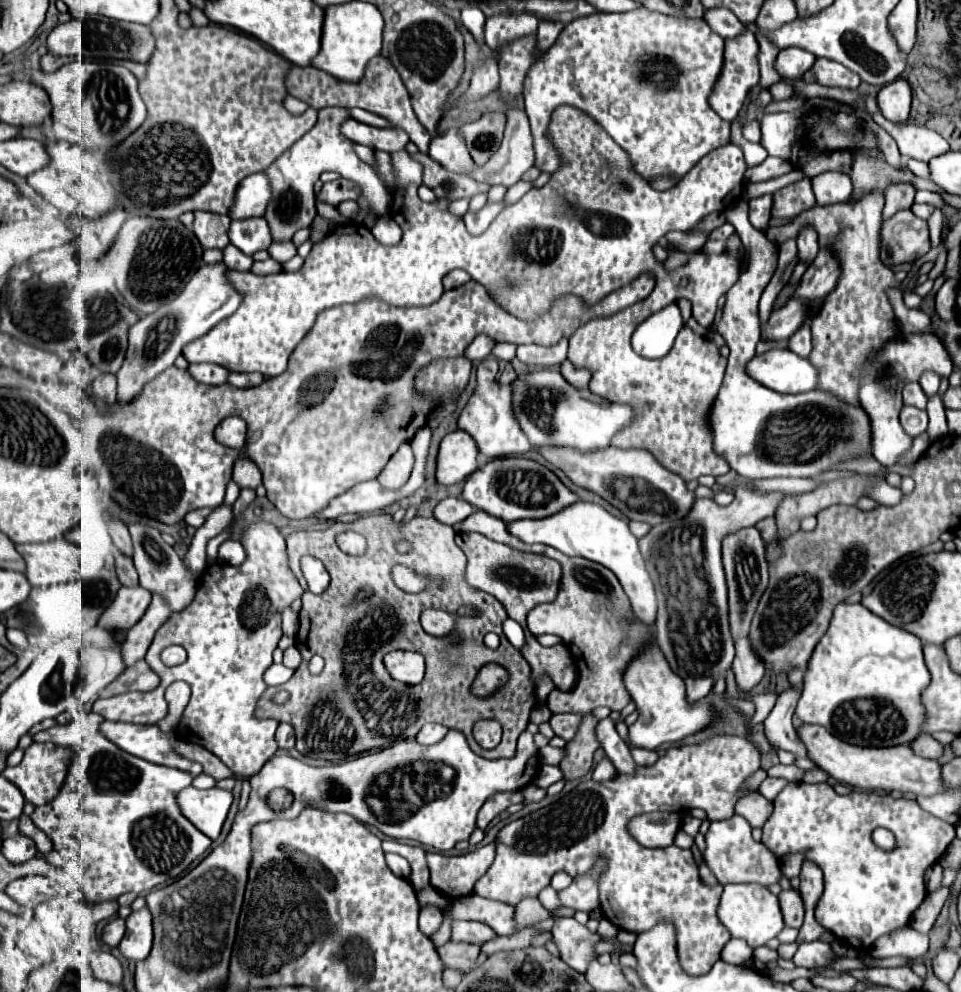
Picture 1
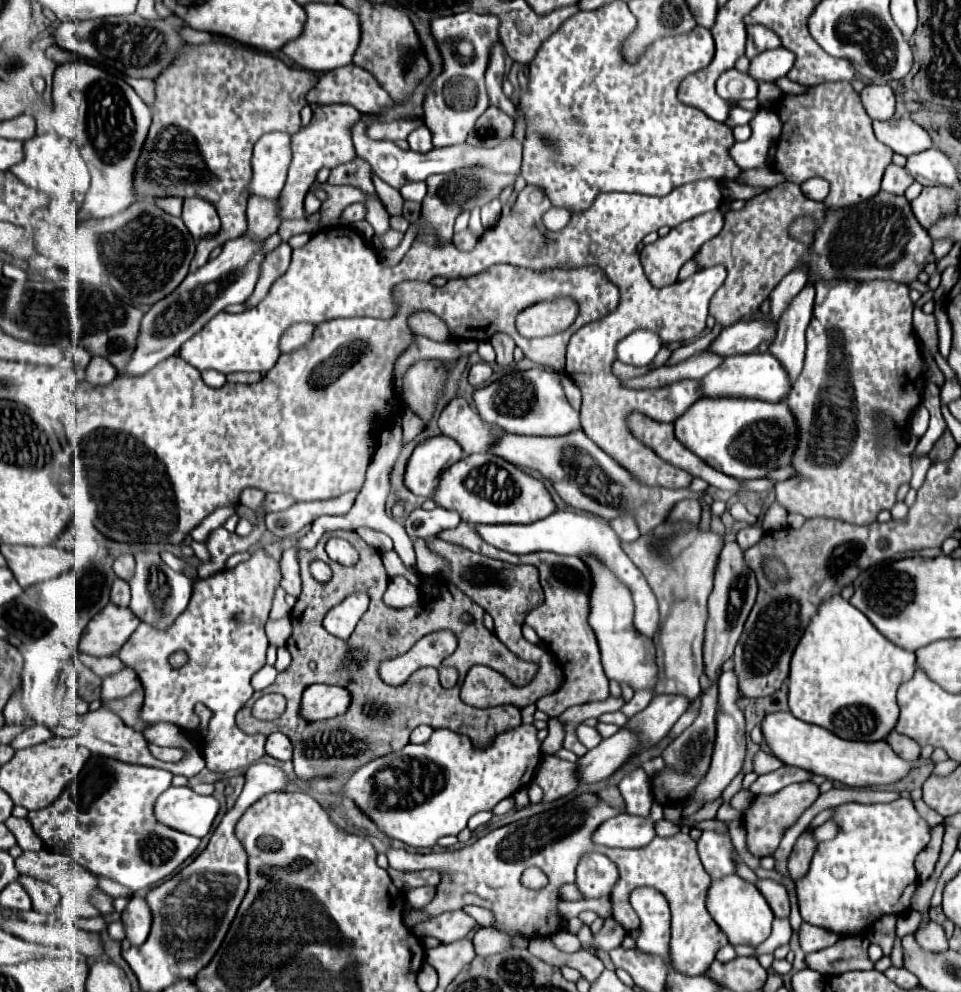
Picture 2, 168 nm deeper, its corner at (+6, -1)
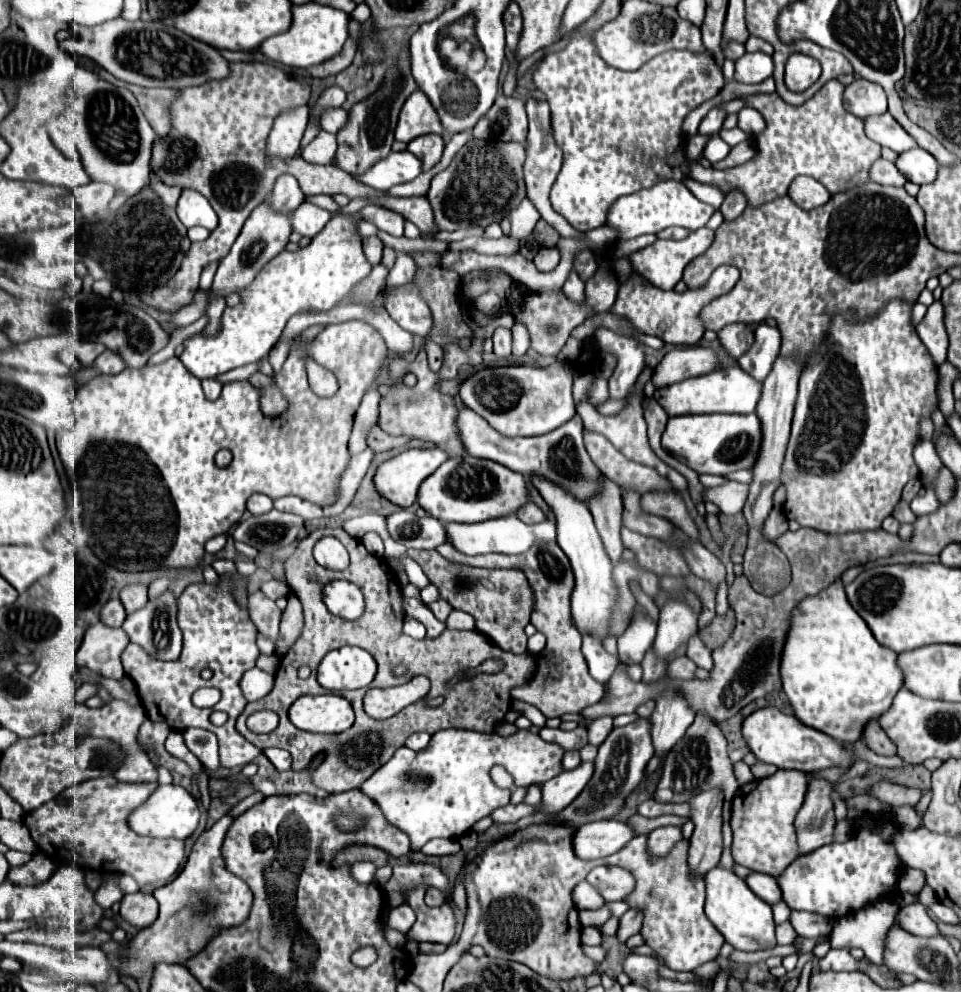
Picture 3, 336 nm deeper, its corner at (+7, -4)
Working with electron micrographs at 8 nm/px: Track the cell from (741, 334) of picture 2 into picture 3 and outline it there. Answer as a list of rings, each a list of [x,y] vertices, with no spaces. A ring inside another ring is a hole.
[[[689,346],[689,348],[675,348],[667,352],[667,356],[659,362],[653,374],[655,388],[665,388],[675,382],[709,374],[717,368],[717,354],[705,346]]]

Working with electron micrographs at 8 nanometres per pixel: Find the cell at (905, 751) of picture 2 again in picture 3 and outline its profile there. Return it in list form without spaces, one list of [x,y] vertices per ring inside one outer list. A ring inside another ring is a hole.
[[[873,722],[873,726],[869,726],[869,730],[865,730],[865,744],[875,754],[881,754],[881,756],[895,756],[897,754],[897,746],[889,740],[889,736],[879,726],[879,722]]]

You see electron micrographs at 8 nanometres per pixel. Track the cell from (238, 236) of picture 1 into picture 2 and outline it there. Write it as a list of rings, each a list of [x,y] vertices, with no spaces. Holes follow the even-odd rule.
[[[248,199],[248,229],[246,233],[268,239],[272,233],[278,231],[280,219],[278,219],[278,199]]]

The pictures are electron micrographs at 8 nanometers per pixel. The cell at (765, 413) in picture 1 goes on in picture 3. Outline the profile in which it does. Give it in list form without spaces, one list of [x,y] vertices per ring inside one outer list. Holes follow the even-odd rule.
[[[687,414],[671,416],[663,432],[663,448],[681,458],[697,474],[727,476],[737,470],[753,470],[763,442],[757,414]]]

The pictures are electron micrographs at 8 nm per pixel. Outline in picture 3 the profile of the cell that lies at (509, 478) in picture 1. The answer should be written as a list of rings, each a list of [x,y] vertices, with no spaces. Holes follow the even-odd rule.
[[[475,456],[449,458],[443,462],[419,490],[419,504],[433,518],[441,522],[465,522],[477,524],[493,518],[505,518],[517,514],[525,504],[531,502],[525,478],[493,460],[483,460]]]

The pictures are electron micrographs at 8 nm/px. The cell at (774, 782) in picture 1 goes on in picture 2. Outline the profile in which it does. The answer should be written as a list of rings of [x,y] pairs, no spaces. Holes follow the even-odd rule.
[[[780,767],[772,773],[766,773],[766,775],[760,775],[752,785],[750,785],[750,791],[754,795],[770,795],[770,793],[776,793],[780,791],[782,787],[790,785],[790,783],[798,783],[798,781],[810,781],[814,773],[806,771],[806,769],[800,769],[800,767]]]

